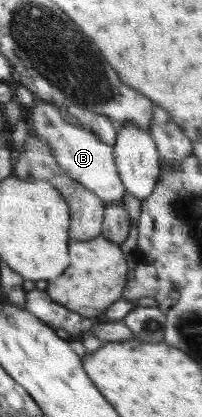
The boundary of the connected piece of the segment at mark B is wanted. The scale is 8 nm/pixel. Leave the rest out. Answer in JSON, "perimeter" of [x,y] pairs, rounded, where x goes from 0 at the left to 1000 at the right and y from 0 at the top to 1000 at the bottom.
{"perimeter":[[[213,242],[158,257],[163,281],[144,290],[149,319],[243,345],[243,360],[262,374],[277,374],[282,393],[317,408],[317,415],[495,470],[520,494],[535,494],[540,484],[589,484],[619,470],[619,451],[599,441],[604,432],[589,432],[584,403],[569,403],[574,379],[559,348],[520,345],[520,338],[450,321],[441,312],[332,297],[302,283],[292,257],[262,247]]]}

